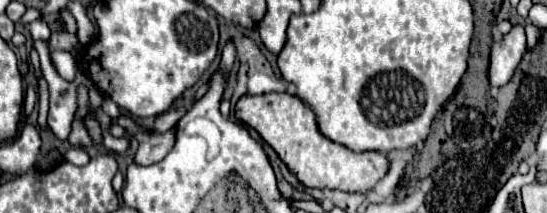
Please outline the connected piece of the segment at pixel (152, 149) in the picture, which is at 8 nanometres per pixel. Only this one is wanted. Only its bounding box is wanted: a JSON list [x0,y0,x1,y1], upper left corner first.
[134,131,174,165]

